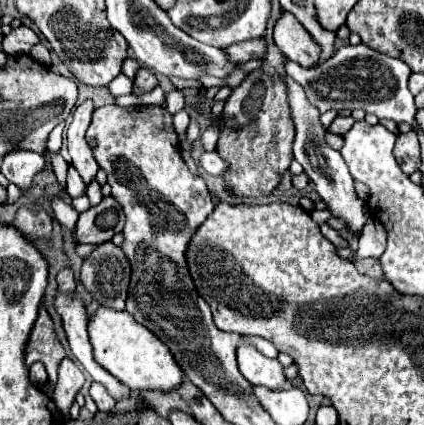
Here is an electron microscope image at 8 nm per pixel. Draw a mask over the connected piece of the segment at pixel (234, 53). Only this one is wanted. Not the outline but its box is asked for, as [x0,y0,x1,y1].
[223,39,267,63]

